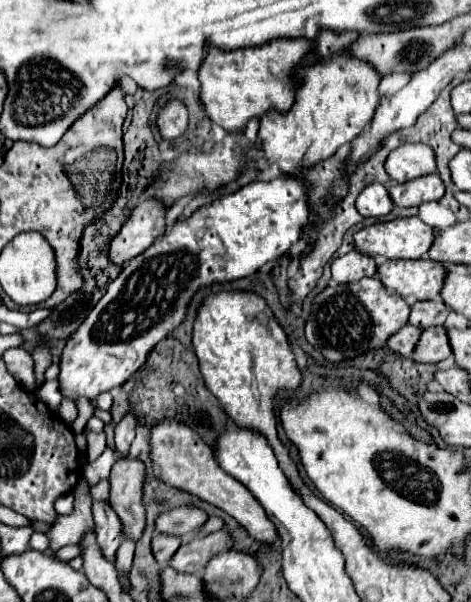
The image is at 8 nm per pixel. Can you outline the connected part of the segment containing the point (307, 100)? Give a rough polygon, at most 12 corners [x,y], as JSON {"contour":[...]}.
{"contour":[[320,31],[296,103],[260,119],[282,175],[326,161],[370,125],[380,77]]}

